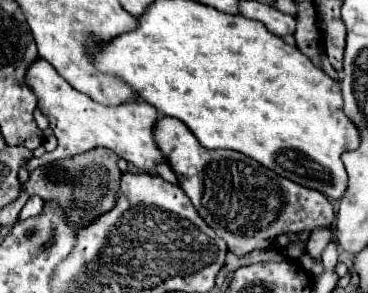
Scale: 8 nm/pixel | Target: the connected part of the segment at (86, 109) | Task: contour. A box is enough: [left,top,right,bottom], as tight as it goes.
[26,60,164,176]

